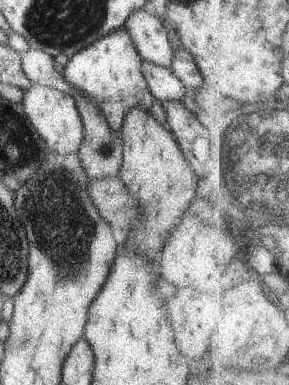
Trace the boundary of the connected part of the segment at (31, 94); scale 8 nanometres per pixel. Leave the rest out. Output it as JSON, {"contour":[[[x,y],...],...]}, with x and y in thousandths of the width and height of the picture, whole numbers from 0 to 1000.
{"contour":[[[121,216],[87,234],[76,270],[100,317],[145,358],[152,384],[190,392],[204,403],[266,400],[287,371],[287,319],[260,257],[246,247],[197,236],[183,226],[163,226],[163,221]]]}

